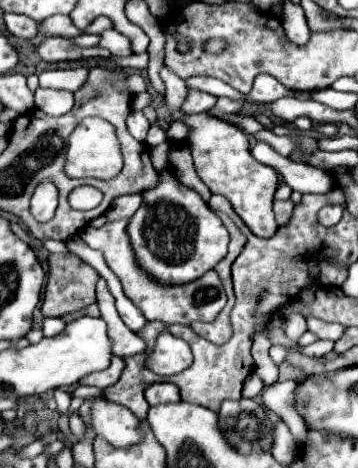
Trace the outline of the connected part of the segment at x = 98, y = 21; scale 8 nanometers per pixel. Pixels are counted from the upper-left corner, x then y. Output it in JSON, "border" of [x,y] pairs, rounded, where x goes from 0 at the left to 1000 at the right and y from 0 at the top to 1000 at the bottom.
{"border":[[[268,36],[268,41],[235,62],[235,71],[279,71],[279,66],[291,66],[291,62],[307,62],[307,58],[313,58],[307,41],[296,41],[296,36]]]}

